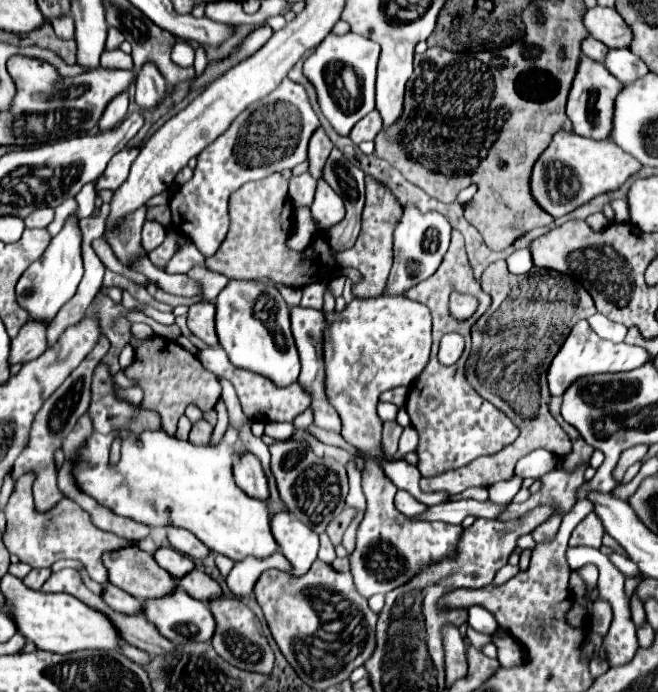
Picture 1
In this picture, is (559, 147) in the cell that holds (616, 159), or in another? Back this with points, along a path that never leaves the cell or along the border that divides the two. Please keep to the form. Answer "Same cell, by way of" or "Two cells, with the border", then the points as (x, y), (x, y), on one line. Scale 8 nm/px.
Same cell, by way of (587, 158)

